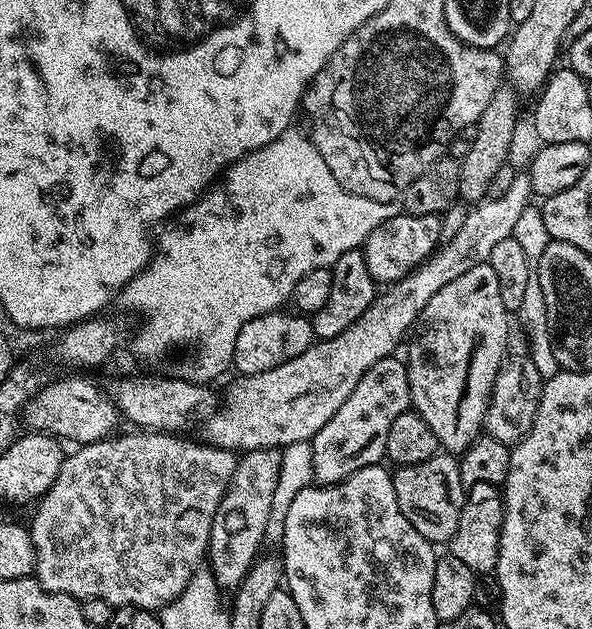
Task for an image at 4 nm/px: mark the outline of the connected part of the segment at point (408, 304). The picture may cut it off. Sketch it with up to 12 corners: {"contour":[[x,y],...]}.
{"contour":[[530,173],[345,332],[236,377],[202,441],[310,442],[449,280],[516,233]]}

